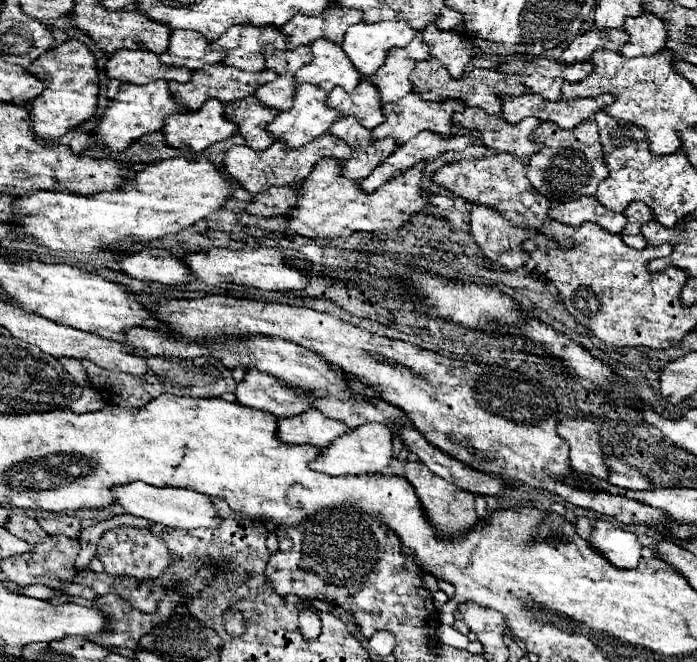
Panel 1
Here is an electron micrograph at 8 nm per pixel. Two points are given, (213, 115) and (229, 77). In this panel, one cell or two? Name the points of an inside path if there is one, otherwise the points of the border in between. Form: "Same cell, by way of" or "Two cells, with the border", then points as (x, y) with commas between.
Two cells, with the border (187, 110), (199, 110), (199, 108), (201, 108), (201, 106), (208, 99), (219, 99), (222, 103), (225, 103)

